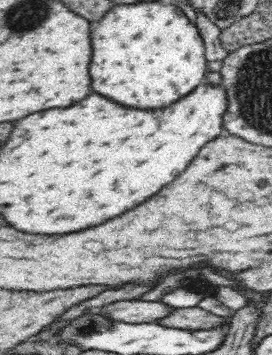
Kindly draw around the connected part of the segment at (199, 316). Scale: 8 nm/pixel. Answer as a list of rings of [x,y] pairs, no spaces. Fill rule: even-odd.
[[[198,307],[172,308],[167,317],[161,318],[155,323],[165,328],[173,329],[211,329],[225,323],[227,317],[215,316],[207,310]]]

